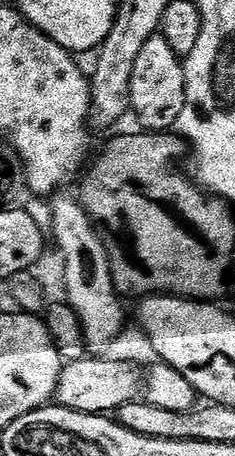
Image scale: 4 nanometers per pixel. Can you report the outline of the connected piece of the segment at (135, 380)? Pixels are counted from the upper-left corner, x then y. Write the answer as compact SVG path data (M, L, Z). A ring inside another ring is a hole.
M85 356L69 361L61 369L55 401L74 412L107 415L119 411L127 402L137 401L141 394L142 370L139 365L112 363L103 356Z

